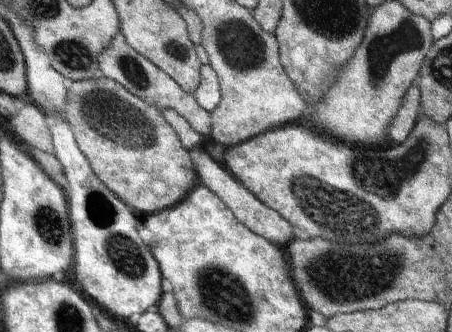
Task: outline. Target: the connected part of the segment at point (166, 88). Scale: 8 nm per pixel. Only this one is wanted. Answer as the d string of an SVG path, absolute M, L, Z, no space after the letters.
M118 30L118 34L112 38L110 46L100 52L98 66L104 77L118 82L128 92L132 92L140 100L144 100L146 104L154 106L160 112L166 110L166 108L178 112L198 134L202 134L203 138L210 137L211 113L196 102L194 95L184 92L168 74L160 70L155 64L152 64L145 56L136 52L131 46L128 46L122 30Z

